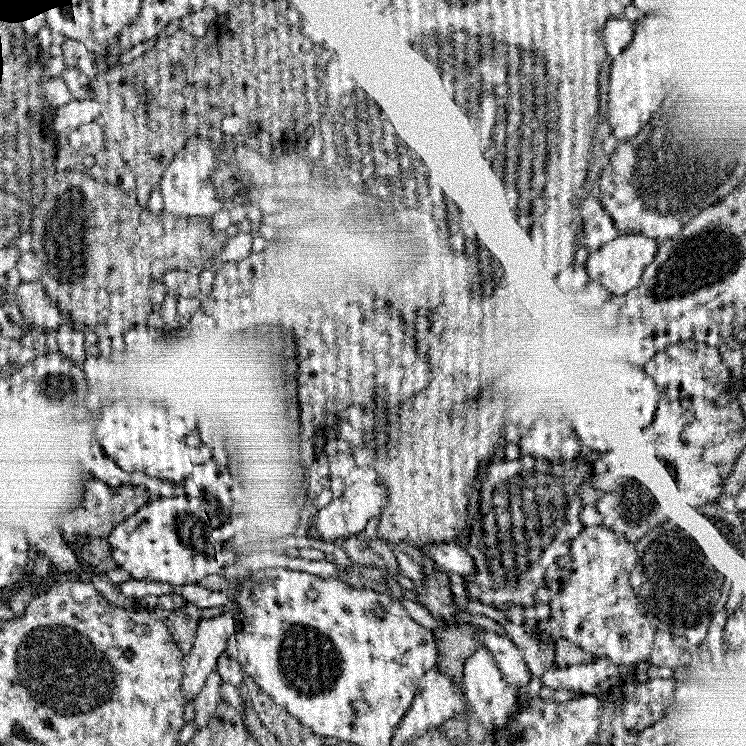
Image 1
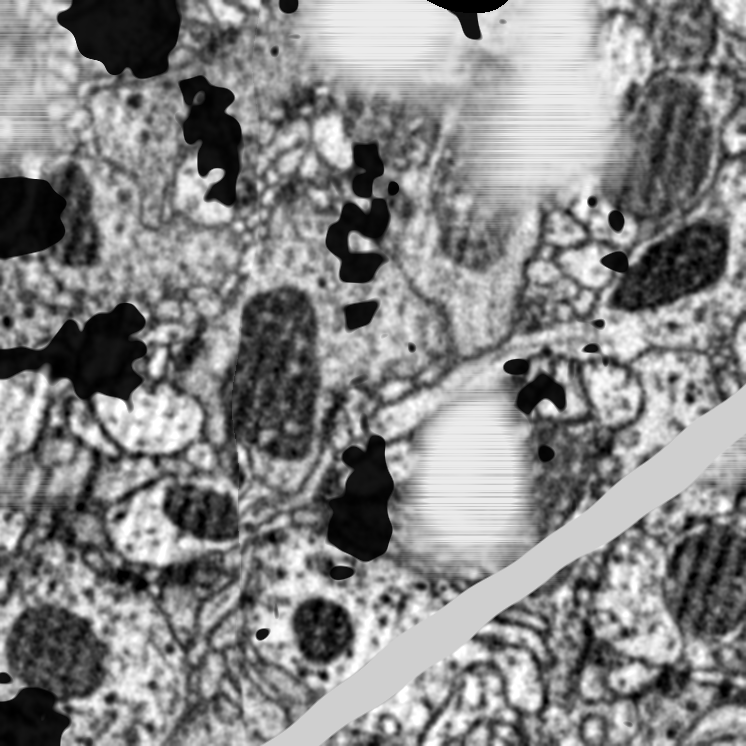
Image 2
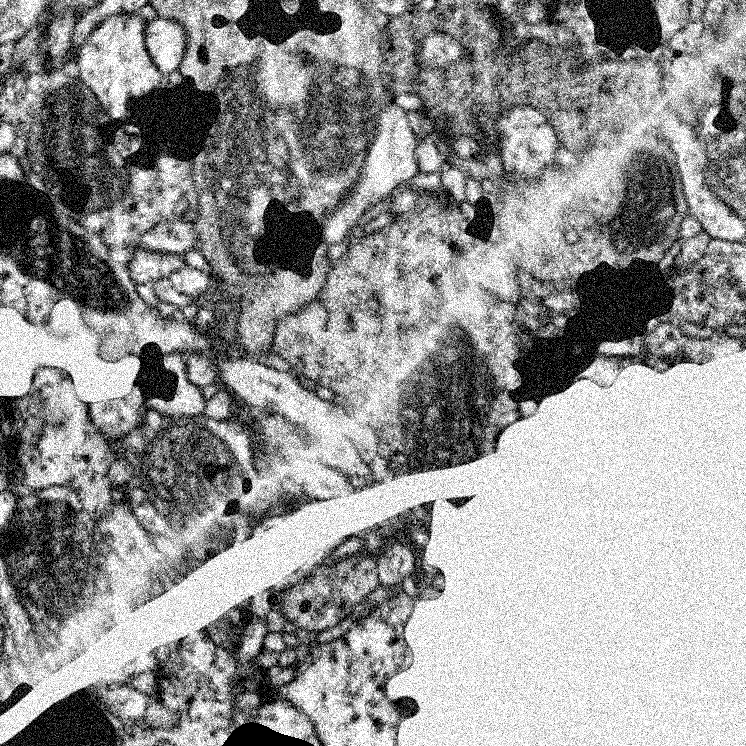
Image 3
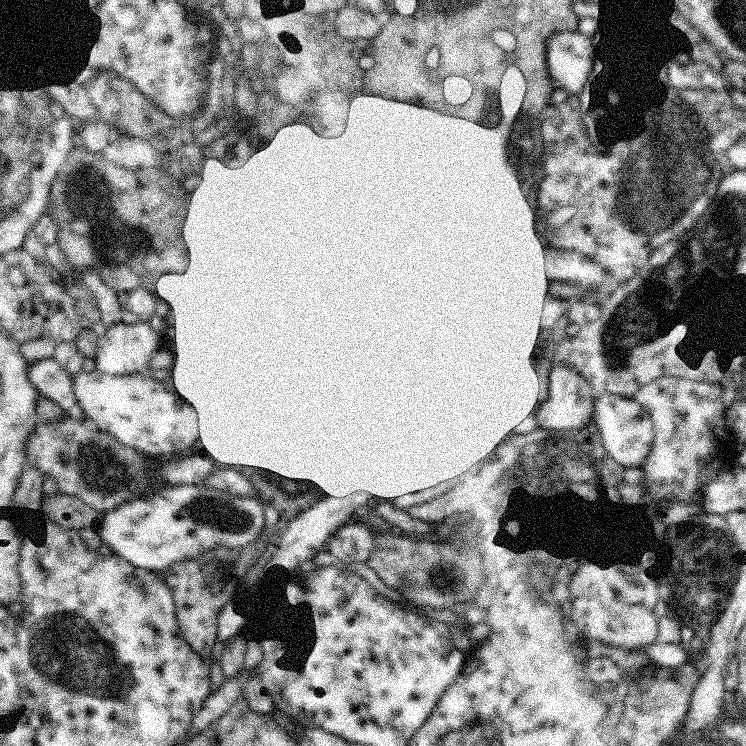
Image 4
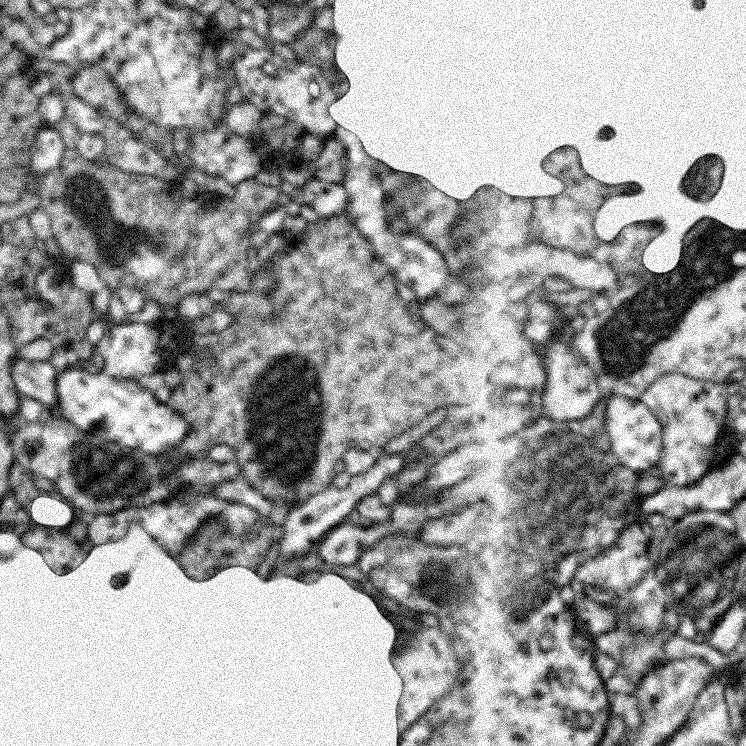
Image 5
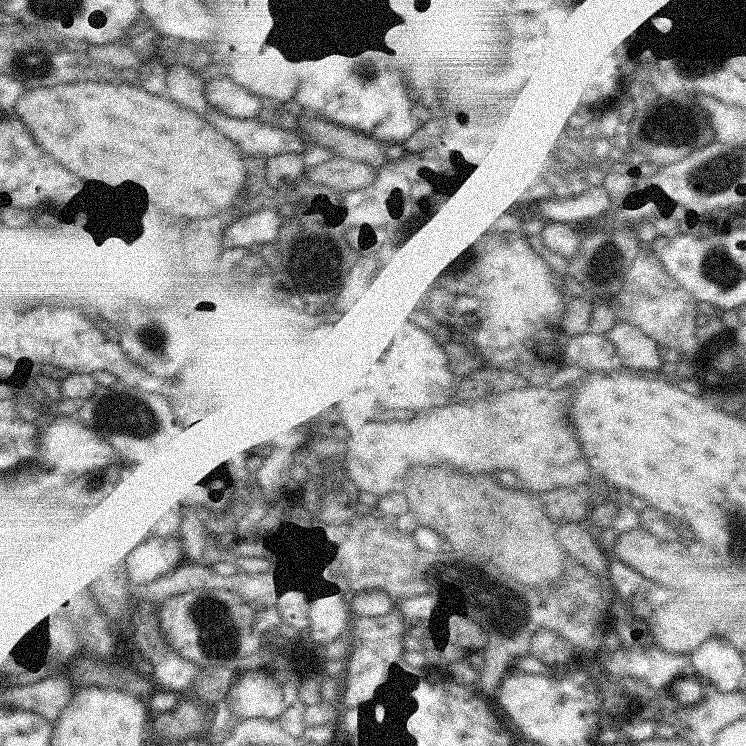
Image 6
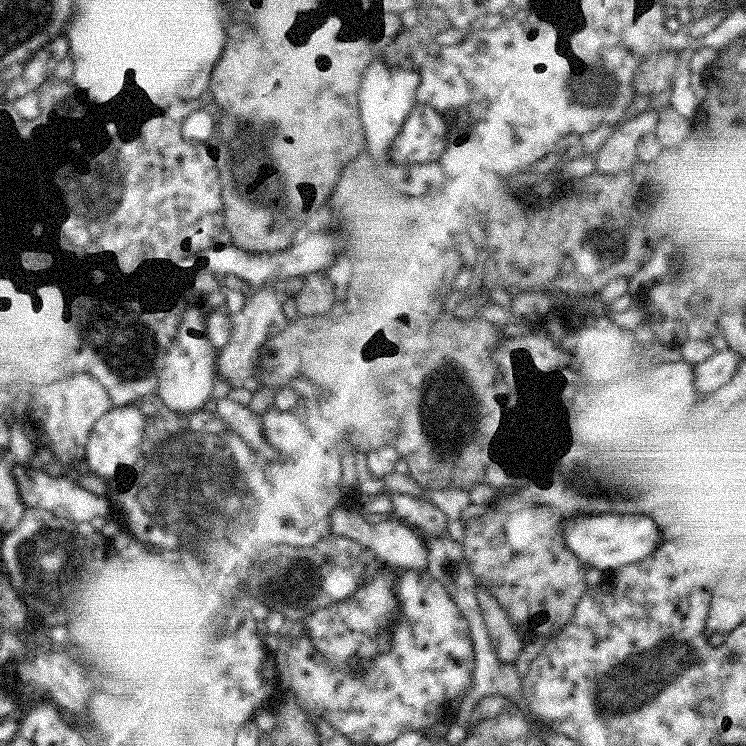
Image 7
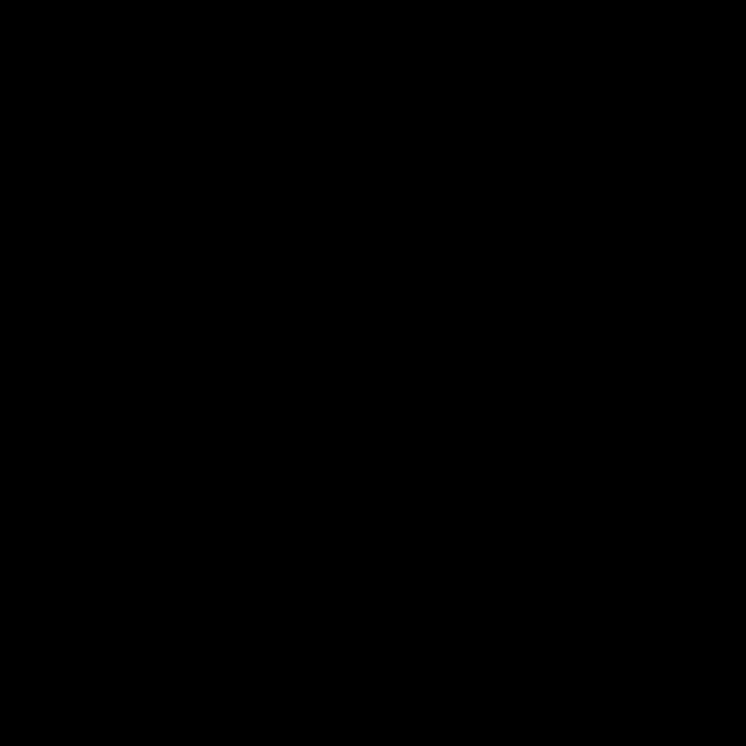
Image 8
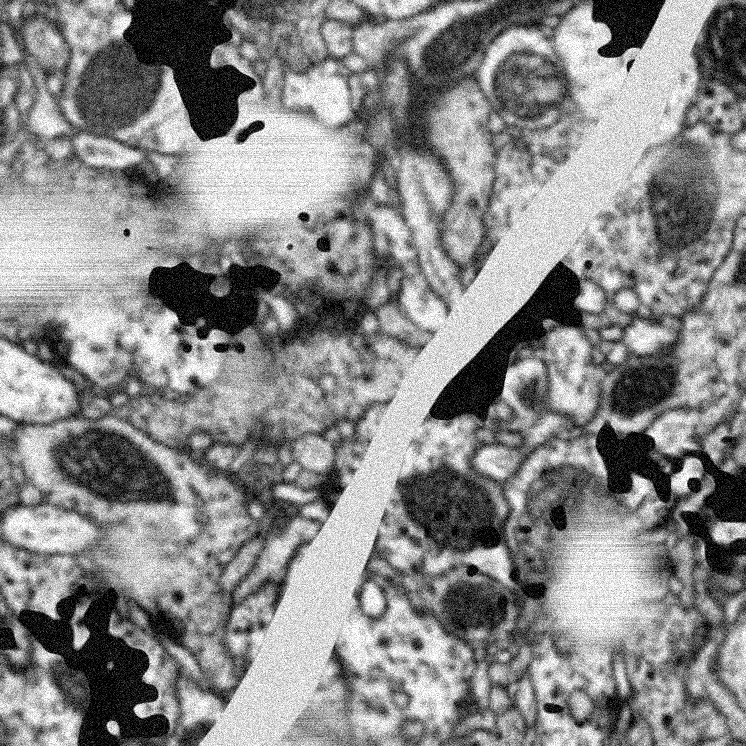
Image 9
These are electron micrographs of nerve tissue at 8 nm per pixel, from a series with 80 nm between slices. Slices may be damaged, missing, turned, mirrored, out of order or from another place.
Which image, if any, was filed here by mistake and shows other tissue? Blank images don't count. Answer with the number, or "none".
6

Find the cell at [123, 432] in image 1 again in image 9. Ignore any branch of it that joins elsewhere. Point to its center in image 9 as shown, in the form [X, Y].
[22, 388]

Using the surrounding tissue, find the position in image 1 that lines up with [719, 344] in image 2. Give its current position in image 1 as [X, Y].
[737, 346]

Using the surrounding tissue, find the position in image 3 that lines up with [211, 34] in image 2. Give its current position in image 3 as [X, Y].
[520, 7]

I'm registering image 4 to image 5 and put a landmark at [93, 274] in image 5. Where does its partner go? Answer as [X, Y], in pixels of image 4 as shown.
[99, 271]

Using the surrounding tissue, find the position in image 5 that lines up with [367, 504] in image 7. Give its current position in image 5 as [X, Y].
[369, 505]

